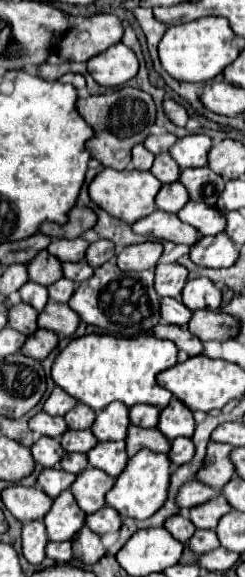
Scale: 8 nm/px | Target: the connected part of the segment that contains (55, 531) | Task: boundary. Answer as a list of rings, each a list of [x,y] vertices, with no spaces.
[[[65,490],[59,494],[59,498],[53,500],[51,512],[45,516],[45,526],[49,540],[53,542],[65,542],[75,538],[75,534],[85,526],[87,514],[77,506],[75,496]]]

